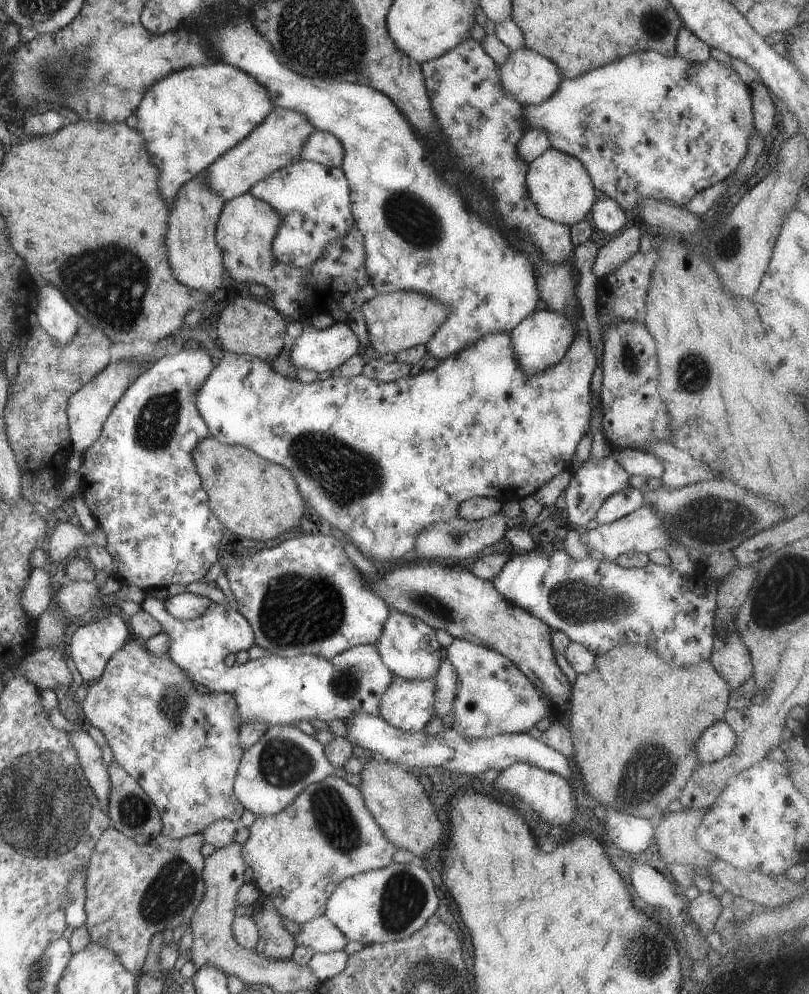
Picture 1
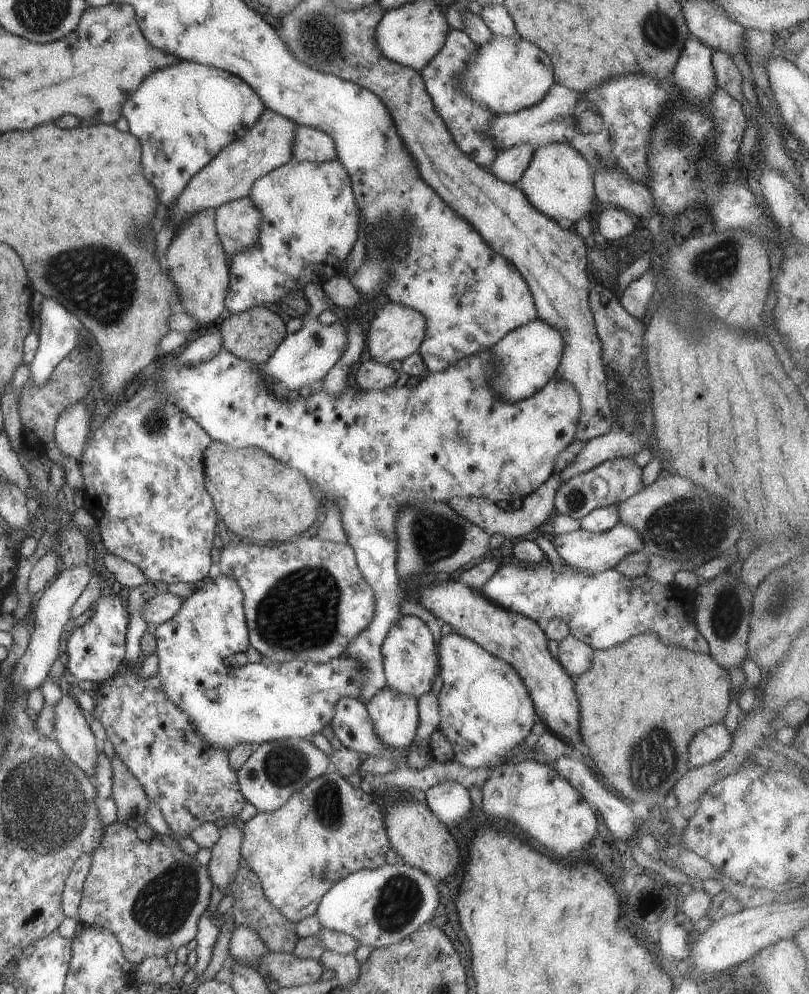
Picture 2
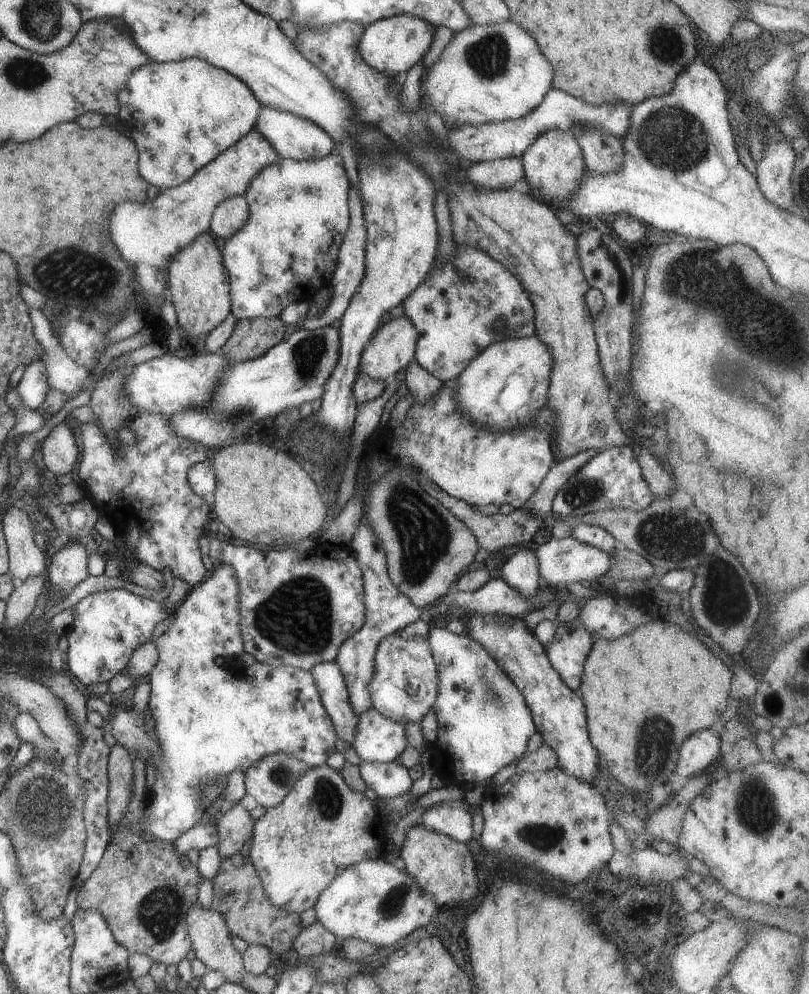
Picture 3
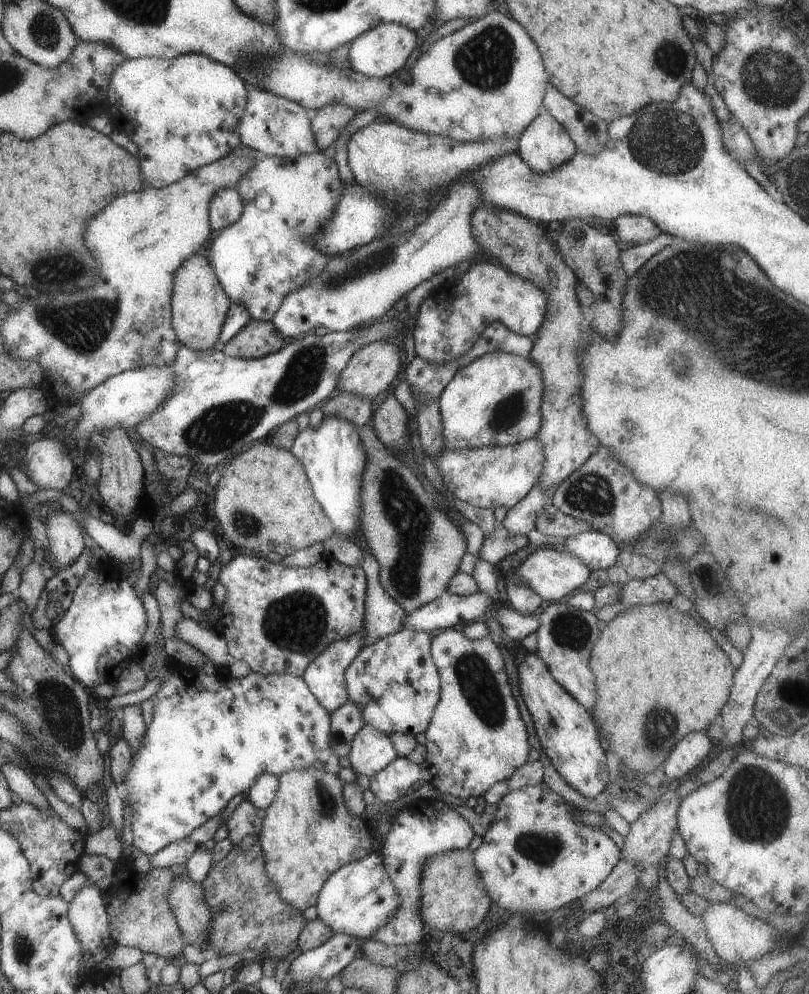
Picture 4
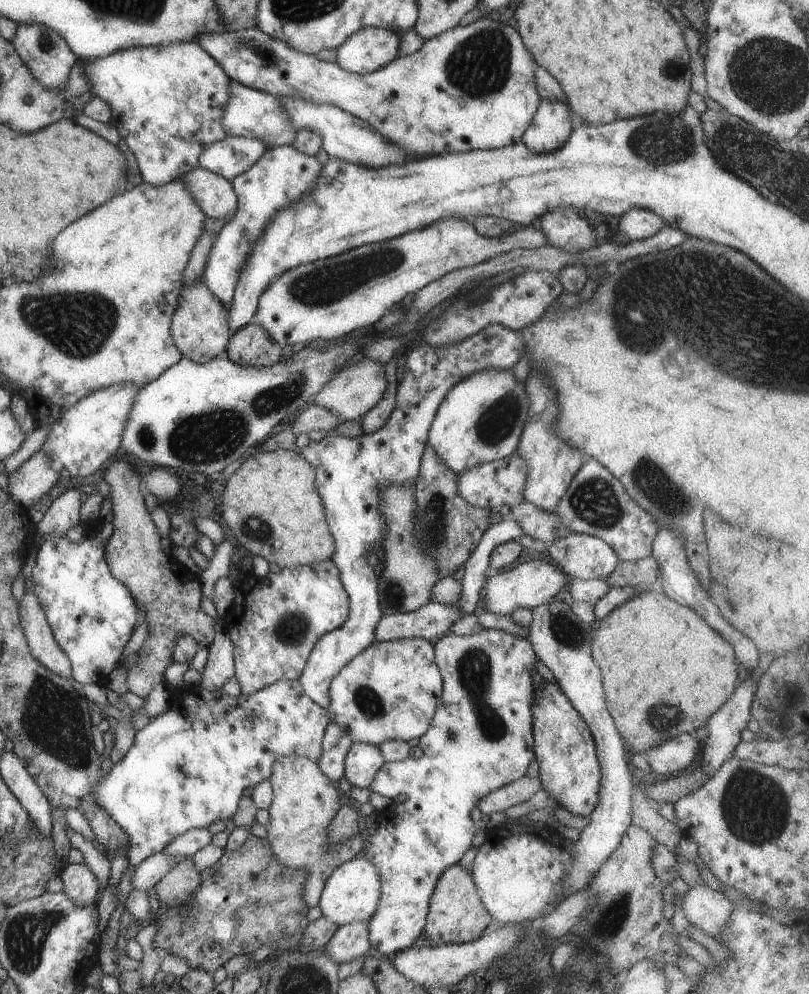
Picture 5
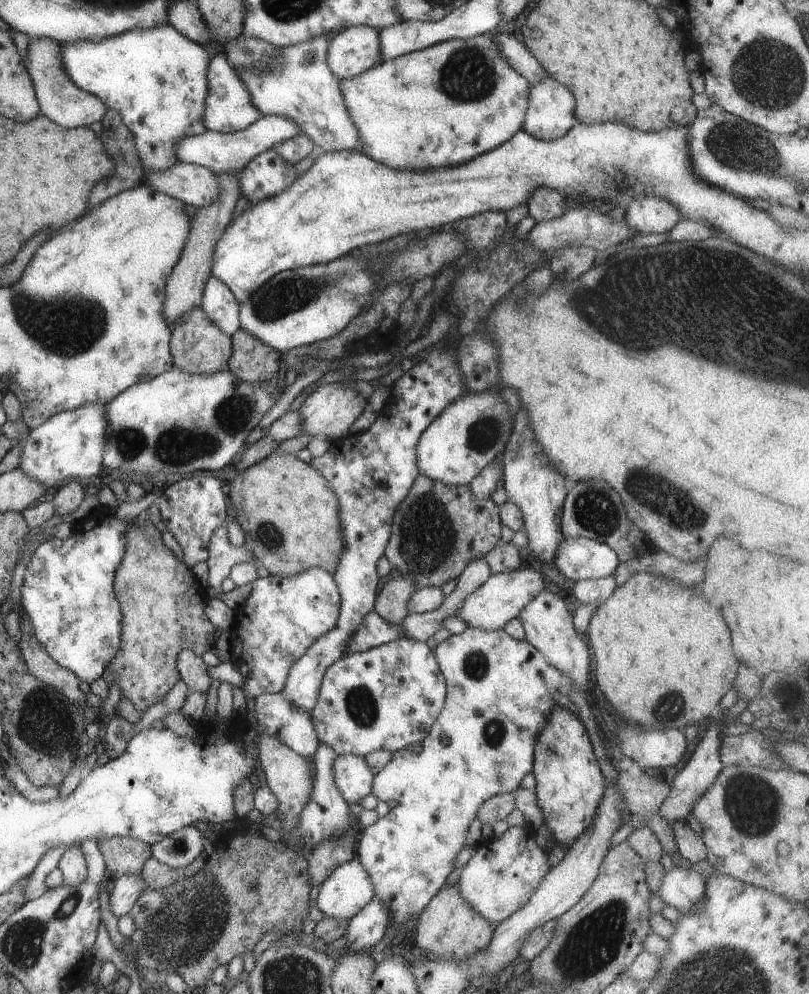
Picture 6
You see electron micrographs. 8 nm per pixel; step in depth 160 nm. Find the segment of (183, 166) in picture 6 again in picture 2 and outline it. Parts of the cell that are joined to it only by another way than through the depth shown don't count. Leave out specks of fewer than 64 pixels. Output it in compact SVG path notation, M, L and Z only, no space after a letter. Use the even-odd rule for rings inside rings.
M248 196L218 206L214 225L226 254L233 256L256 243L261 219L259 209Z

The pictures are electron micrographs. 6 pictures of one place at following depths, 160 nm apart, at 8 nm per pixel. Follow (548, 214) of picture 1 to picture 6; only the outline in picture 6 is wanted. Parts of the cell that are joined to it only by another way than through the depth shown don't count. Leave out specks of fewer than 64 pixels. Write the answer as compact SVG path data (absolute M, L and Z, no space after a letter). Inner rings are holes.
M551 78L530 85L522 129L536 139L550 141L563 136L577 122L574 96Z

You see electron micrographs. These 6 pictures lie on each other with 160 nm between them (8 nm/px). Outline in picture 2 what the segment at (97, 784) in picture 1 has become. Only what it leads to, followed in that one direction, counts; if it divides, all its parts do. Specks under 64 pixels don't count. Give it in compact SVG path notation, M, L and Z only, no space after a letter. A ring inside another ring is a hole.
M64 695L53 710L53 739L70 762L91 778L100 744L93 737L82 710L73 698Z

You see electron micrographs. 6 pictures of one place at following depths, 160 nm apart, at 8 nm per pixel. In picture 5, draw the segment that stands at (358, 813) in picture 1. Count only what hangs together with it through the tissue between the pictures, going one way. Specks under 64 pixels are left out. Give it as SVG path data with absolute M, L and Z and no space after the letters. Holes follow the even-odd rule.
M293 755L276 758L268 781L272 788L272 801L267 808L266 839L277 862L306 872L301 898L308 907L315 906L332 872L341 863L350 861L355 856L362 856L366 835L361 831L343 842L328 844L329 821L339 810L344 798L315 761Z

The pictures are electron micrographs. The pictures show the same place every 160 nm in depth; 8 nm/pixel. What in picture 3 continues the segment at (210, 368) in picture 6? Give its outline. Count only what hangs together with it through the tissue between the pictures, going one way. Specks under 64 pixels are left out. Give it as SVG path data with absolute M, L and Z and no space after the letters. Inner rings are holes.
M203 231L201 234L198 234L187 246L184 246L181 250L178 250L175 254L173 254L173 256L169 259L167 270L168 274L166 276L166 285L169 286L169 292L171 294L170 298L176 312L177 324L183 329L184 336L199 336L200 334L205 334L205 332L213 330L213 328L215 328L230 313L230 284L228 277L226 276L225 269L223 268L222 254L220 253L219 247L215 245L213 238L211 238L207 231Z

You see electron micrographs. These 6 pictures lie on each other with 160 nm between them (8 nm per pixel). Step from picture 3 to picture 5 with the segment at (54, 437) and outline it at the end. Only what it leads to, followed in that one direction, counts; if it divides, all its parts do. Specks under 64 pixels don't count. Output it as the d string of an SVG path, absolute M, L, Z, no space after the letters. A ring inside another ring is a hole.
M39 449L31 454L15 471L6 474L8 486L5 492L25 508L31 506L57 482L58 468Z

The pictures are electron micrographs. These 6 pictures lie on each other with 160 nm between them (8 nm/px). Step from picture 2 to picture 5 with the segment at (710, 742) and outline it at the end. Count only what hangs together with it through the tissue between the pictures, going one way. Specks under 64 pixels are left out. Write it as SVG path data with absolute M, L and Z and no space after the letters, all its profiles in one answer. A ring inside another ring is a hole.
M687 733L678 734L657 747L642 752L652 775L658 777L687 769L695 754L697 754L697 741L693 735Z

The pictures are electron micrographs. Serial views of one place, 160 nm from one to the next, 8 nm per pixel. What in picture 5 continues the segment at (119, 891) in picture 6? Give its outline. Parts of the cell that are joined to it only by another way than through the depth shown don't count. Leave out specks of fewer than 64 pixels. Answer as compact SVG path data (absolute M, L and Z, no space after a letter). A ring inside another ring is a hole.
M163 851L153 853L147 858L144 858L138 865L134 866L134 873L131 876L131 884L133 889L145 891L155 886L163 875L166 875L173 868L181 857L170 857Z

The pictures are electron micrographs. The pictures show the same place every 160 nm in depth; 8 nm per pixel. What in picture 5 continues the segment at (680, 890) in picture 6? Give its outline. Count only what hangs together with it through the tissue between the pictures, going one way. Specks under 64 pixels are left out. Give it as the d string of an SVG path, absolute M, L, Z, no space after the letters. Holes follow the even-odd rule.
M705 884L691 887L681 900L680 907L692 926L705 934L721 939L730 915L731 904L723 893Z

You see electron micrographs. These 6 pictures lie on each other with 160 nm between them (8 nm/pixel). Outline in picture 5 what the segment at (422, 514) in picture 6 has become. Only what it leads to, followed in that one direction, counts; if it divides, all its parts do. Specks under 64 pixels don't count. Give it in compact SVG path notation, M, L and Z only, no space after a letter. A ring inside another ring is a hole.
M426 444L420 458L418 474L413 483L412 535L420 551L429 555L436 562L436 573L441 579L454 572L459 565L464 564L485 529L491 525L488 519L490 511L467 504L457 494L456 482L456 474L447 469L434 450Z

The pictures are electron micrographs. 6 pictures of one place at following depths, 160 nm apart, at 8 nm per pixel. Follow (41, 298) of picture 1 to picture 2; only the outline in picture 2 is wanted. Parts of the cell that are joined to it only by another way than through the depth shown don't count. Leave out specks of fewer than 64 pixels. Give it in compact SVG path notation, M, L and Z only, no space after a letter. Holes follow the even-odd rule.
M53 296L44 297L39 310L38 346L33 359L28 364L29 380L41 386L49 378L55 365L80 341L77 328L71 323L72 312Z

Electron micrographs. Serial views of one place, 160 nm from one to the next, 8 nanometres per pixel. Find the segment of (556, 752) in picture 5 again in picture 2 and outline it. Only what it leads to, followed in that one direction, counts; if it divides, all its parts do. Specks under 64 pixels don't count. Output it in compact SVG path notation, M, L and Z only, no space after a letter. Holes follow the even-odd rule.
M459 579L423 585L418 588L416 595L418 603L435 618L440 618L443 623L449 624L455 633L474 640L482 649L505 661L517 671L531 697L537 720L540 720L549 732L563 739L568 745L580 741L580 714L574 682L557 658L549 652L548 638L542 630L541 623L502 609Z

